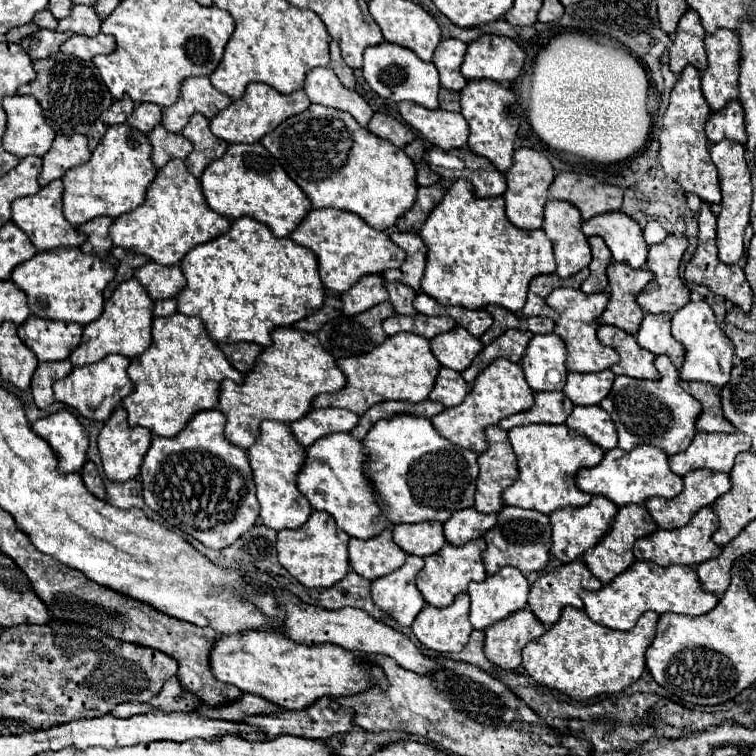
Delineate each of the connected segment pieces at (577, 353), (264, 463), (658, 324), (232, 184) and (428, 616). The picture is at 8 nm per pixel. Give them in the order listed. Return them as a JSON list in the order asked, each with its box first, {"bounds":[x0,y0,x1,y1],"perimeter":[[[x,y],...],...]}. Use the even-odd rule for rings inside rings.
[{"bounds":[545,287,619,373],"perimeter":[[[561,287],[551,291],[551,295],[545,299],[551,309],[559,313],[559,319],[555,321],[553,333],[559,335],[567,347],[567,361],[565,367],[567,371],[577,371],[577,373],[597,373],[603,369],[609,369],[619,361],[619,355],[615,349],[605,347],[597,339],[597,317],[605,311],[609,295],[607,293],[583,293],[581,289],[573,287]]]},{"bounds":[247,423,311,531],"perimeter":[[[261,423],[261,433],[257,441],[247,449],[247,457],[253,469],[253,481],[257,487],[257,499],[261,505],[261,523],[281,531],[281,529],[299,529],[311,515],[309,501],[299,493],[295,477],[305,459],[305,447],[295,441],[285,423]]]},{"bounds":[635,313,685,369],"perimeter":[[[647,313],[635,337],[643,349],[651,351],[653,355],[667,355],[673,361],[673,365],[681,369],[685,349],[673,339],[669,323],[671,323],[671,317],[665,313],[659,313],[659,315]]]},{"bounds":[201,143,313,237],"perimeter":[[[261,143],[229,145],[223,157],[205,167],[201,187],[213,211],[229,219],[253,217],[255,221],[265,223],[275,237],[287,237],[313,209],[307,195],[289,179],[281,163],[277,163]]]},{"bounds":[411,595,473,653],"perimeter":[[[457,595],[457,599],[443,609],[425,605],[413,621],[411,631],[427,649],[437,653],[461,651],[473,631],[469,623],[469,595]]]}]

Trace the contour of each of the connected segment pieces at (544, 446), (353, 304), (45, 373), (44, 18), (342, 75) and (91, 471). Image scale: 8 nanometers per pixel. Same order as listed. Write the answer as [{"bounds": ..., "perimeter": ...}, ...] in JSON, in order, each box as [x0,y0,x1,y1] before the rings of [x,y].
[{"bounds":[503,425,605,515],"perimeter":[[[521,425],[509,431],[513,451],[517,455],[517,481],[503,491],[503,503],[521,509],[535,509],[539,513],[551,515],[557,509],[581,507],[591,501],[589,493],[583,493],[575,485],[575,473],[581,467],[597,465],[605,451],[587,441],[587,437],[577,435],[567,425]]]},{"bounds":[341,275,387,315],"perimeter":[[[365,275],[349,291],[345,291],[341,295],[343,313],[357,315],[361,311],[375,307],[377,303],[381,303],[385,299],[387,299],[387,291],[383,287],[383,277],[381,275]]]},{"bounds":[31,361,73,409],"perimeter":[[[53,361],[53,363],[39,363],[33,379],[31,379],[31,393],[35,399],[35,405],[39,409],[47,409],[55,397],[53,397],[53,381],[59,381],[71,373],[73,365],[69,361]]]},{"bounds":[33,9,57,29],"perimeter":[[[45,9],[45,11],[39,11],[33,21],[35,21],[41,29],[55,29],[55,27],[57,27],[57,19],[55,19],[47,9]]]},{"bounds":[329,41,355,89],"perimeter":[[[331,41],[329,47],[331,47],[331,63],[329,63],[331,71],[339,77],[339,81],[341,81],[347,89],[355,89],[355,75],[353,75],[353,69],[343,63],[341,53],[339,53],[339,45],[337,45],[335,41]]]},{"bounds":[81,461,105,499],"perimeter":[[[87,461],[83,465],[81,477],[83,477],[83,483],[85,483],[85,487],[87,487],[89,493],[93,493],[97,499],[105,499],[105,487],[103,487],[103,481],[101,481],[99,471],[93,465],[93,461]]]}]

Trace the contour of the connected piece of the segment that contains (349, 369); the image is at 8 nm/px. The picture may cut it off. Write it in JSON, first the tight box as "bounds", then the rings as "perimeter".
{"bounds":[311,333,441,415],"perimeter":[[[397,333],[393,337],[387,337],[385,343],[381,343],[379,347],[375,347],[365,355],[339,359],[337,367],[343,371],[347,379],[343,391],[333,395],[317,395],[311,403],[313,409],[341,407],[357,415],[363,415],[373,403],[381,403],[381,401],[391,401],[391,399],[409,401],[409,403],[425,401],[429,391],[433,389],[441,365],[433,357],[427,339],[415,333]]]}

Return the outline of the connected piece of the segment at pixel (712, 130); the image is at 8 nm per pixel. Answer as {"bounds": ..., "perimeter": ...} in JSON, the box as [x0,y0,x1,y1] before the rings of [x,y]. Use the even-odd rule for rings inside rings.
{"bounds":[705,101,747,143],"perimeter":[[[733,101],[727,105],[725,111],[713,113],[705,125],[707,139],[711,143],[719,141],[733,141],[733,143],[747,143],[747,133],[745,133],[745,113],[739,101]]]}

